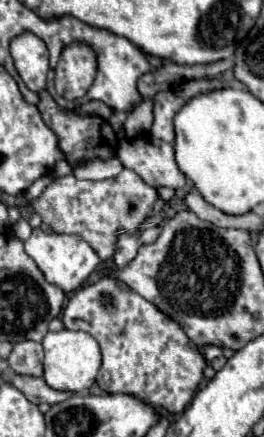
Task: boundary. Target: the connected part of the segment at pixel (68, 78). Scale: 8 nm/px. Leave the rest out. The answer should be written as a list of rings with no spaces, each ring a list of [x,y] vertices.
[[[72,42],[58,60],[56,88],[58,94],[68,98],[82,98],[96,78],[96,54],[90,46]]]

